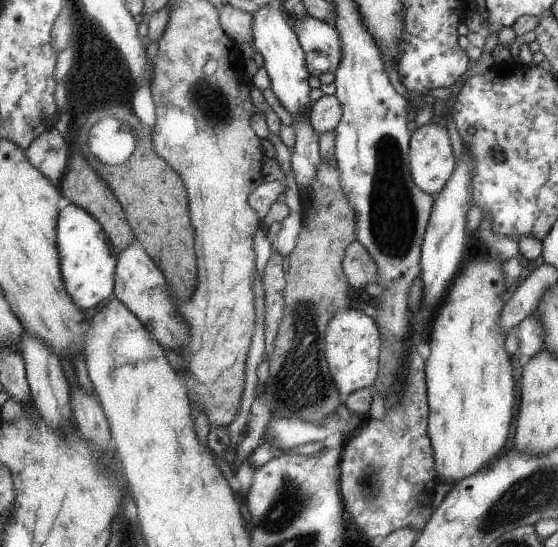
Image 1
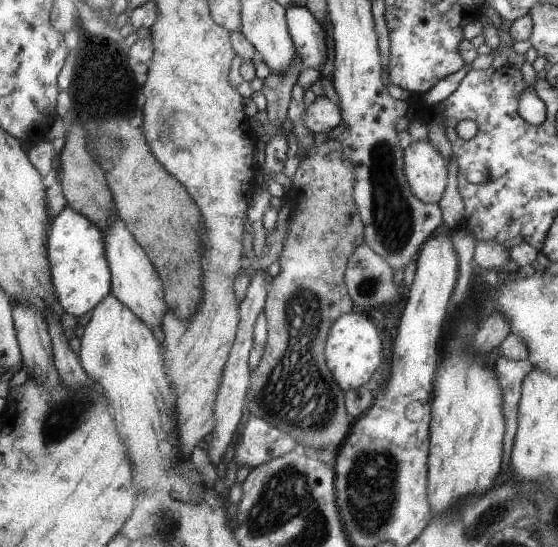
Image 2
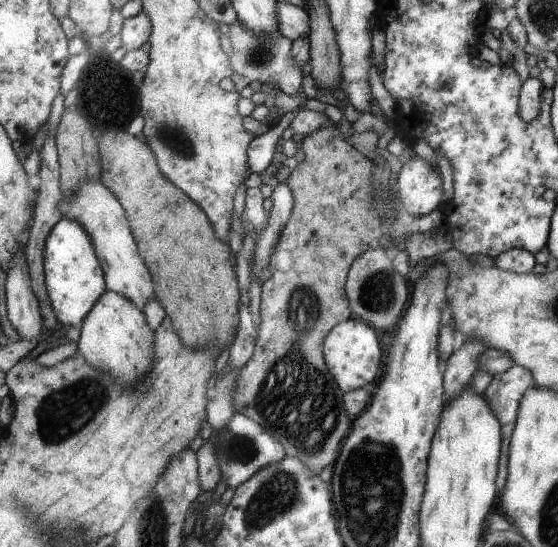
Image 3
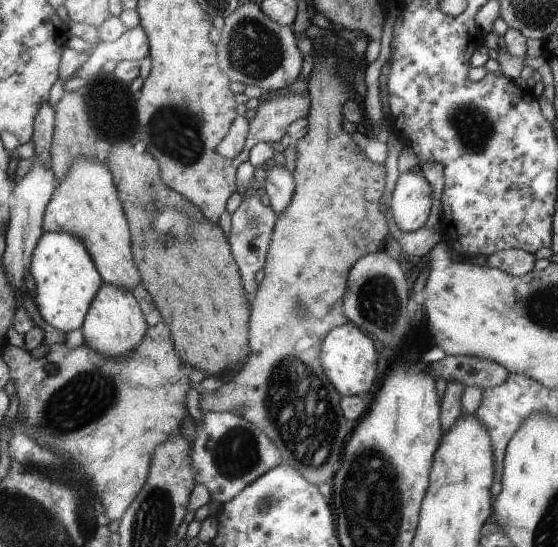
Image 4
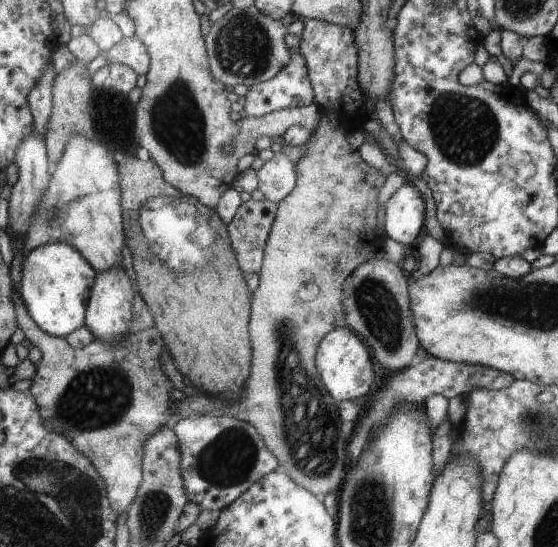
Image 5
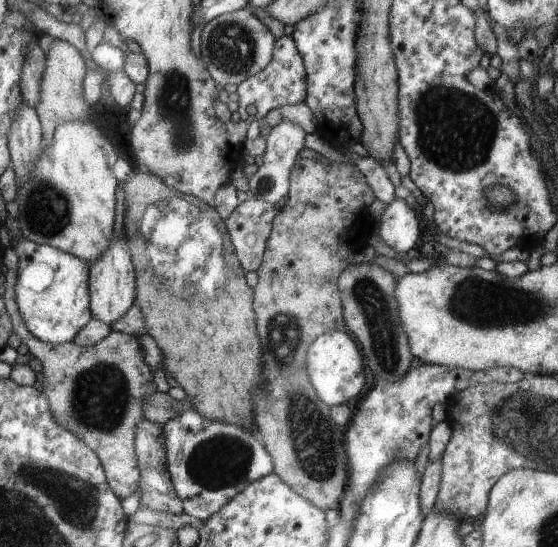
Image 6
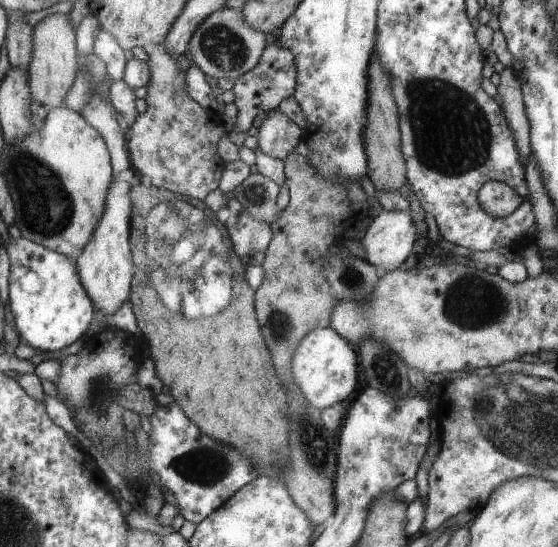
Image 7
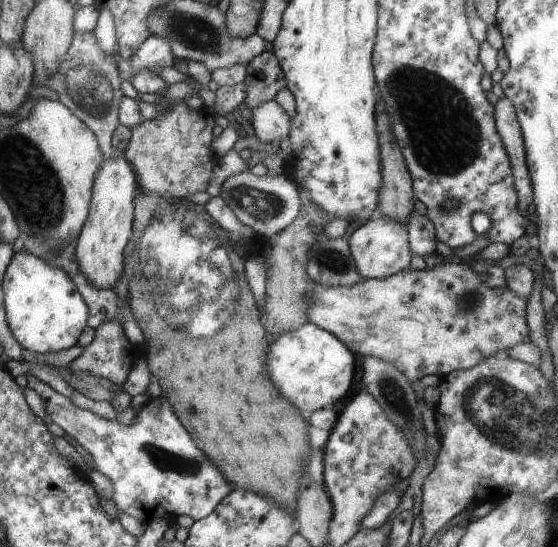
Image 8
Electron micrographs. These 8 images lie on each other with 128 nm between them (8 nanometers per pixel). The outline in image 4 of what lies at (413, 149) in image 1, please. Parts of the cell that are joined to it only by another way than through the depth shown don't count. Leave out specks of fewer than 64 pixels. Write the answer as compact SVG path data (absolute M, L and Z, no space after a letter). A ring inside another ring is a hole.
M407 170L391 180L391 187L386 197L387 207L391 208L391 218L395 226L403 233L409 233L424 226L431 207L431 186L419 171Z

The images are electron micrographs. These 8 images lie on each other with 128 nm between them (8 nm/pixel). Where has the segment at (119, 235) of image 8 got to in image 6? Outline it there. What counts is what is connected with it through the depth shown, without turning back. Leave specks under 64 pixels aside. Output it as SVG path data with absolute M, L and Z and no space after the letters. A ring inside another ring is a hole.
M115 235L111 236L109 246L99 254L99 258L95 262L89 264L88 303L91 319L108 325L117 322L134 303L136 287L134 278L134 266L131 262L131 255L126 249L125 241L121 241L121 238L116 238Z

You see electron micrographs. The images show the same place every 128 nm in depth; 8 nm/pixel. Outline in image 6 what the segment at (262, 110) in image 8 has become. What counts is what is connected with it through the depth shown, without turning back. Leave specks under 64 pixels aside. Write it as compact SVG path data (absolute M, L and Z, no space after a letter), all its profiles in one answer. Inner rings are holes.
M283 120L275 124L269 134L265 136L265 149L262 154L262 164L257 167L253 176L247 180L247 195L249 198L258 198L274 206L282 203L282 198L289 188L289 170L293 168L293 162L298 157L297 152L303 148L304 130L294 122Z

